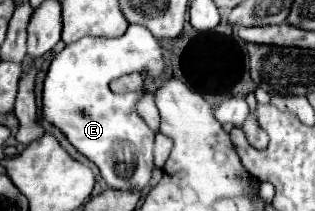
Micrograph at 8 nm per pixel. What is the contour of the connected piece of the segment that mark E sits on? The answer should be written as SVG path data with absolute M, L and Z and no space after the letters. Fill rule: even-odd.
M130 25L126 33L118 39L98 39L98 37L82 37L80 41L74 41L60 51L48 69L48 75L44 79L44 91L42 91L42 117L52 123L56 129L60 129L70 145L82 153L88 161L92 161L98 169L102 179L108 183L112 189L122 189L122 191L142 191L146 189L150 177L152 177L152 149L154 149L154 133L152 129L144 123L144 119L136 111L136 103L144 97L144 93L154 91L160 87L162 79L168 75L168 63L164 61L162 47L154 35L142 25ZM121 69L136 69L138 73L146 75L152 79L152 85L144 85L138 91L130 93L112 93L108 83L118 77Z

